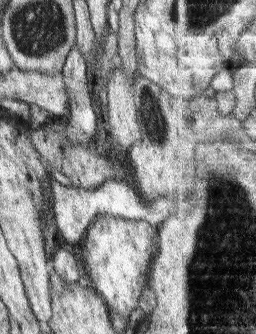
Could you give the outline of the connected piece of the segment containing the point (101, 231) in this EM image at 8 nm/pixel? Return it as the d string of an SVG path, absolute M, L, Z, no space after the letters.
M102 215L86 229L77 255L90 286L104 299L110 313L127 318L138 307L142 289L150 275L153 255L157 251L159 227L153 226L147 219L130 220Z

